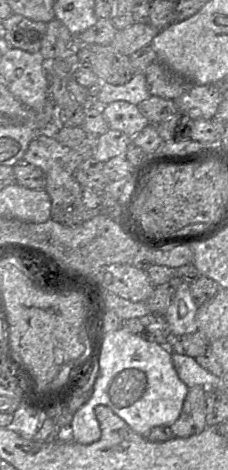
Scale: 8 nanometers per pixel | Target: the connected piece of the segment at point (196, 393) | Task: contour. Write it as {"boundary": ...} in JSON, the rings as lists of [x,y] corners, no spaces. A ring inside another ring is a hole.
{"boundary":[[[201,386],[189,388],[179,418],[170,429],[175,437],[187,438],[201,433],[206,423],[206,389]]]}

